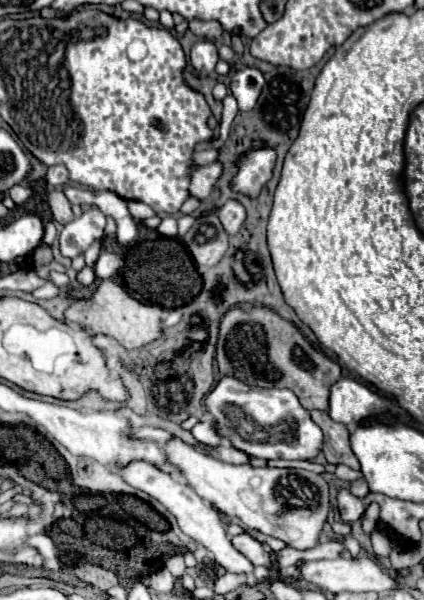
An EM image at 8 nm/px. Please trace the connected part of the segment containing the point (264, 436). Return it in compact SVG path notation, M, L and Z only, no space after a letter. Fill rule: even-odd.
M224 376L206 394L204 406L216 422L216 432L236 450L242 450L254 458L312 460L320 452L322 430L312 422L308 410L300 406L292 390L248 386L236 376Z

